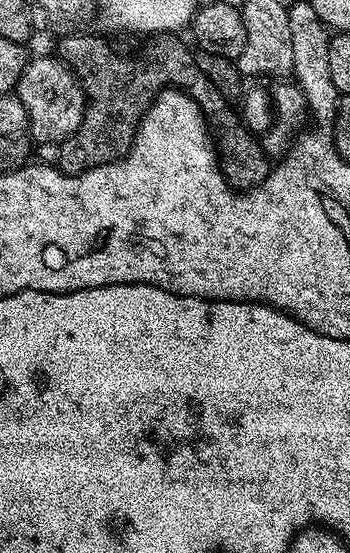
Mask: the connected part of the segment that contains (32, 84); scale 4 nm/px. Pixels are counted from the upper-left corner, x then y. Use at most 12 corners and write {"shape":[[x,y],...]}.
{"shape":[[57,55],[38,56],[16,95],[35,141],[61,145],[86,95]]}

